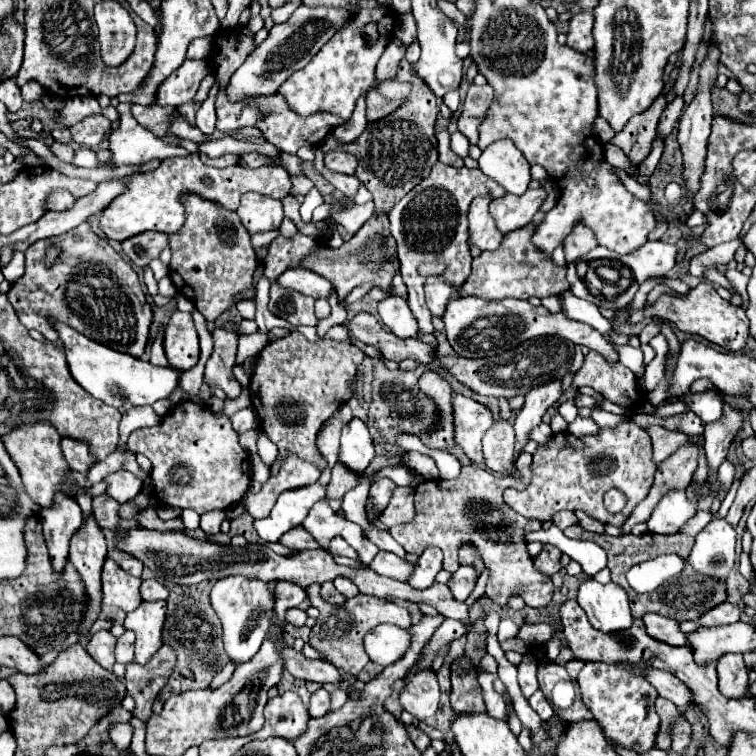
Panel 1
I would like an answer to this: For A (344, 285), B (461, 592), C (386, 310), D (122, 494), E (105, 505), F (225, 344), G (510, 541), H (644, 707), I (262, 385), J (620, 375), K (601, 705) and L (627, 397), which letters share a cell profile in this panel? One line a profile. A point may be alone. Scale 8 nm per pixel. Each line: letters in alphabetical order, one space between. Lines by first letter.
A
B
C
D
E
F
G
H K
I
J L

